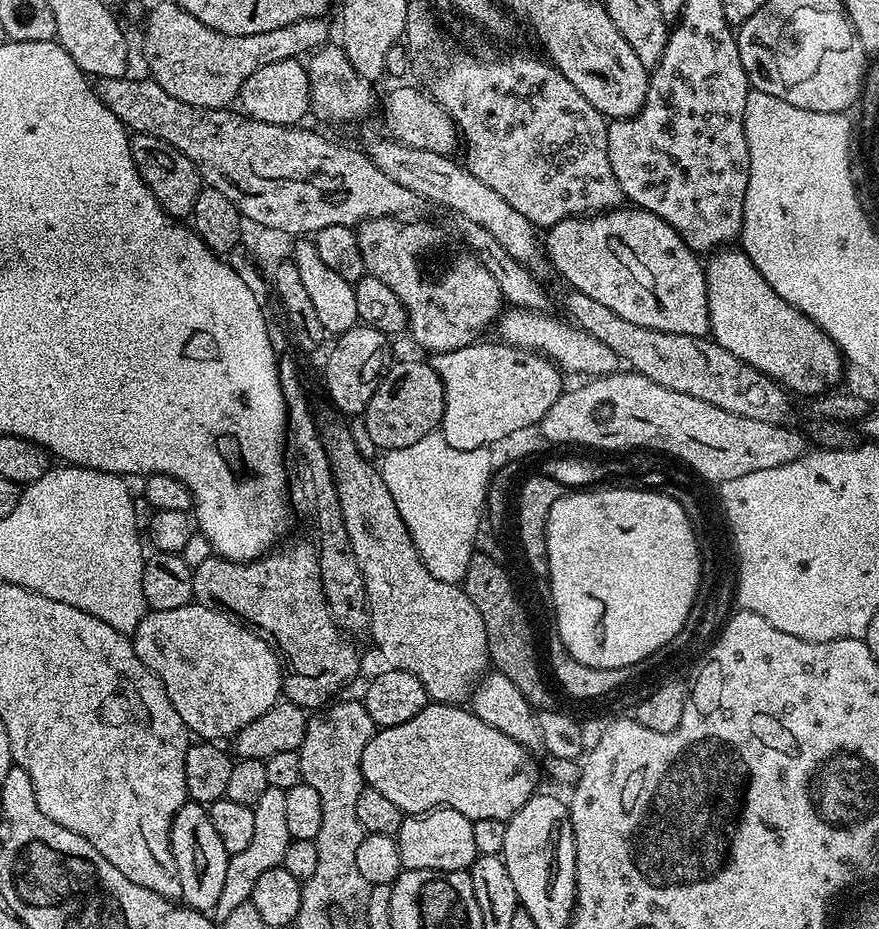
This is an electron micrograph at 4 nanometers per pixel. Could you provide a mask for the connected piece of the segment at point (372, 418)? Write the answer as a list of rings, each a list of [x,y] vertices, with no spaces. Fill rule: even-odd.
[[[400,360],[384,372],[373,397],[366,406],[362,421],[364,432],[380,450],[410,446],[437,431],[444,423],[444,387],[442,378],[431,363],[420,360]]]

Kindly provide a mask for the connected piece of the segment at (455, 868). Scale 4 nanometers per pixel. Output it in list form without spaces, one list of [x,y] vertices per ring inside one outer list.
[[[439,807],[433,812],[405,815],[402,826],[396,831],[398,854],[407,870],[434,870],[435,872],[463,872],[471,869],[478,855],[474,846],[474,826],[466,814],[458,814],[453,808]]]

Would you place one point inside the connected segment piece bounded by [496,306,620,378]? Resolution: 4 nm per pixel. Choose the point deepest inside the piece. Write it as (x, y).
(572, 350)

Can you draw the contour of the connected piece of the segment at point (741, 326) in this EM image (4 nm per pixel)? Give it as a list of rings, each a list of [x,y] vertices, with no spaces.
[[[725,246],[709,255],[704,264],[704,277],[708,287],[708,313],[710,314],[711,339],[718,346],[730,350],[734,358],[742,358],[750,366],[754,366],[771,380],[779,382],[789,393],[801,392],[801,397],[819,396],[827,393],[840,380],[840,371],[846,368],[846,361],[840,347],[822,331],[806,314],[802,314],[790,302],[783,300],[758,274],[758,270],[750,262],[743,250]]]

